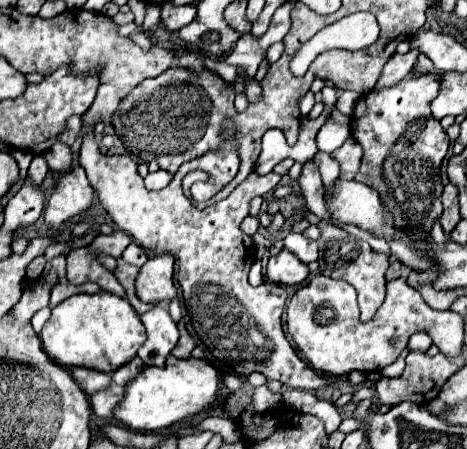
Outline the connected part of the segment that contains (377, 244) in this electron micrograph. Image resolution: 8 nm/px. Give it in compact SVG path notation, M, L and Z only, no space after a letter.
M361 230L361 234L363 234L363 238L369 242L369 246L371 246L375 252L383 252L383 254L387 254L387 256L389 256L389 246L387 246L387 242L385 242L385 240L373 238L373 236L369 236L369 232L363 232L363 230Z

